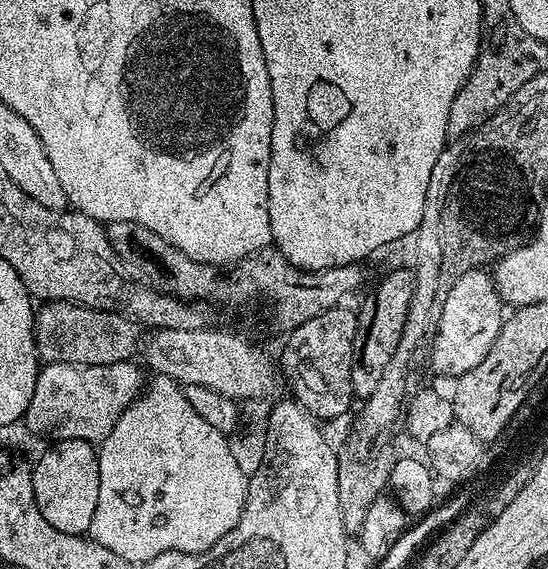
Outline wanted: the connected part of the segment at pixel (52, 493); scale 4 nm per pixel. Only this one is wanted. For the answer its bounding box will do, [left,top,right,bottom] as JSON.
[31,440,99,536]

